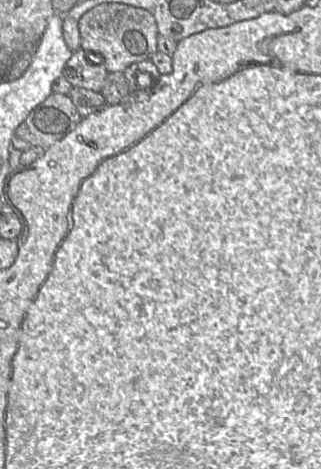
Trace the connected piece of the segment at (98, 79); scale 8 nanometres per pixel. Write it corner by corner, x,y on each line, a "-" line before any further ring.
82,47
73,52
63,70
63,77
73,87
83,87
95,92
102,91
107,74
105,56
99,66
90,65
86,51

